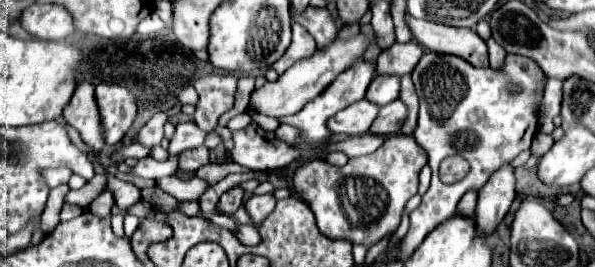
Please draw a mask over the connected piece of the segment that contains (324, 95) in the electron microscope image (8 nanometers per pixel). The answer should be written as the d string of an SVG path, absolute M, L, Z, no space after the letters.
M361 58L361 62L353 62L353 66L349 66L349 70L341 72L317 98L313 98L311 102L307 102L303 106L303 110L299 110L297 114L293 116L285 116L285 118L279 118L281 124L291 124L291 126L297 126L301 130L301 138L299 138L299 144L307 142L307 144L317 144L317 142L325 142L329 138L329 130L325 126L325 122L337 114L339 110L351 106L353 102L361 100L365 96L365 90L367 86L371 84L373 80L373 74L375 74L375 66L371 62L367 62L365 58Z

